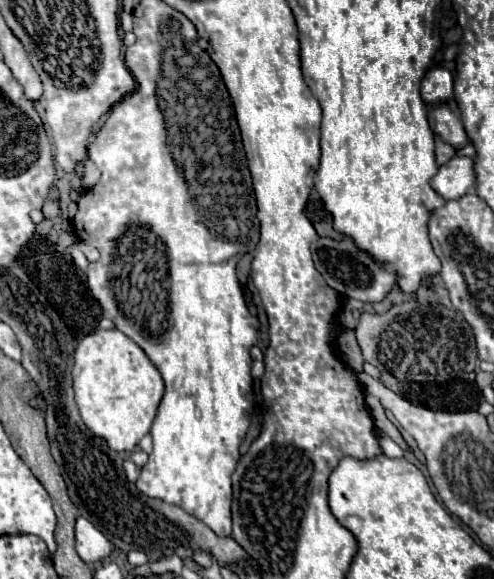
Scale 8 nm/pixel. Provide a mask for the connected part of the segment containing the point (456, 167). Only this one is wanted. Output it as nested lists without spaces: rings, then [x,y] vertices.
[[[454,155],[448,163],[444,163],[438,173],[432,177],[430,185],[432,189],[444,197],[446,201],[450,199],[458,199],[462,197],[476,181],[474,177],[474,169],[472,169],[474,161],[470,157],[460,157]]]

